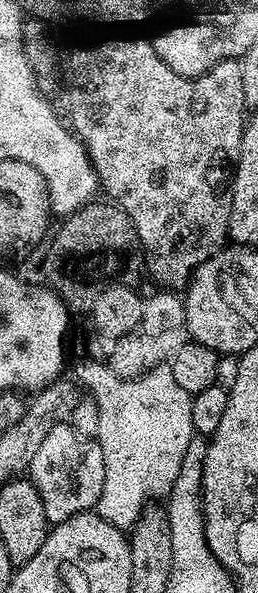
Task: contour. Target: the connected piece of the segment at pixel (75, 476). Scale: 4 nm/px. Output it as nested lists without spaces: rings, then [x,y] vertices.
[[[70,422],[54,424],[48,430],[48,438],[40,444],[40,450],[28,465],[29,479],[33,480],[42,496],[47,517],[55,521],[67,520],[77,512],[88,512],[95,507],[104,490],[104,455],[97,439],[86,439]]]

